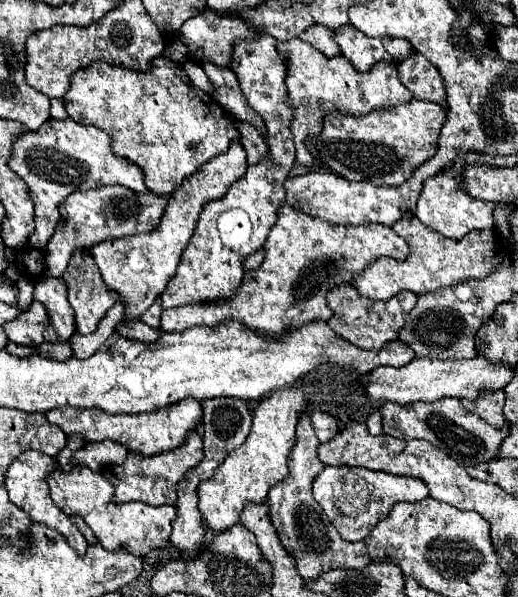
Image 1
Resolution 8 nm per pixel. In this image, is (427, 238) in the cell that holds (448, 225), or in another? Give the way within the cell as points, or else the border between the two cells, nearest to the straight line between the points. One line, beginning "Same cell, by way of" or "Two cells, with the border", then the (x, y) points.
Two cells, with the border (415, 214), (425, 225), (451, 239), (460, 239), (473, 231), (494, 229)

